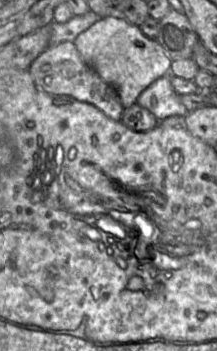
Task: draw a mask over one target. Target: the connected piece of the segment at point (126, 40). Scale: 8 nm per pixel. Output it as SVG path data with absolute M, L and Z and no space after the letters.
M123 16L101 18L74 40L82 60L117 92L124 109L136 104L140 94L157 79L170 74L172 60L157 40L147 38L139 26L129 23Z

